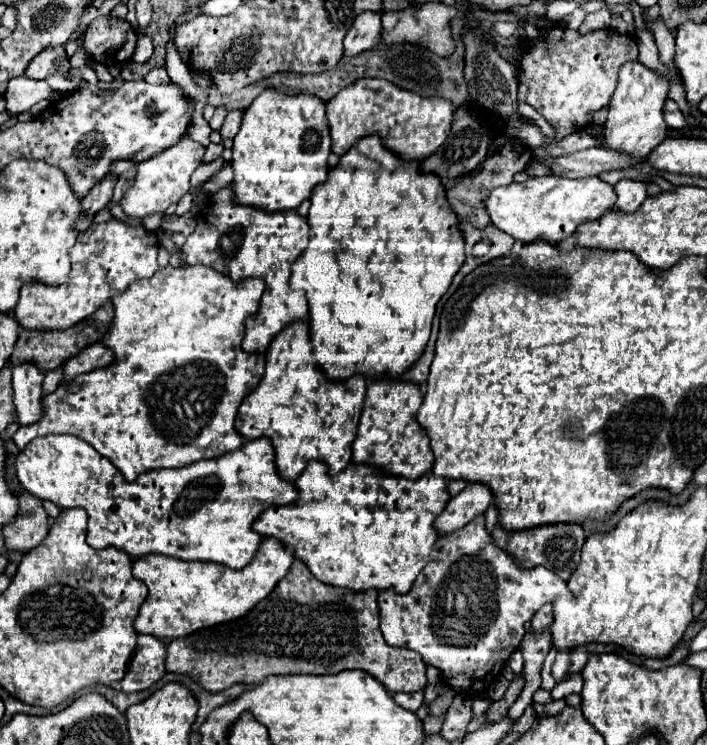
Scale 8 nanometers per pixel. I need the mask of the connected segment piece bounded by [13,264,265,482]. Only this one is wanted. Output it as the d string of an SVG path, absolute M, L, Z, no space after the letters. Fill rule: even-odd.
M169 264L165 268L159 268L151 280L147 278L147 280L133 282L127 288L127 292L111 298L113 308L115 308L115 316L113 316L113 322L111 322L111 326L109 326L109 330L107 330L107 334L103 336L101 342L107 344L107 348L113 350L113 354L115 354L113 364L79 376L77 380L71 382L71 386L69 384L59 384L55 392L45 396L41 420L35 422L35 424L29 424L29 426L21 426L17 430L17 434L13 436L15 444L19 448L25 448L35 436L49 436L49 434L73 434L73 436L79 436L81 440L89 442L101 456L109 458L111 464L123 474L123 478L127 482L135 482L139 474L149 472L149 470L183 468L183 466L189 466L189 464L193 464L197 460L203 460L203 458L217 458L217 456L223 456L227 452L239 450L243 446L243 436L235 430L237 410L239 410L241 400L259 384L259 380L263 378L263 372L265 372L265 354L261 354L261 352L245 352L243 346L241 346L243 336L245 336L245 322L257 314L261 296L263 296L263 280L247 278L247 280L233 282L229 276L223 276L223 274L219 274L219 272L215 272L213 268L207 268L207 266L179 266L179 268L175 268L175 266Z

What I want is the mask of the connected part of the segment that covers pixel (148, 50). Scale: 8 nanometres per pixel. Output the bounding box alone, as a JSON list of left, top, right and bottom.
[133,32,153,62]

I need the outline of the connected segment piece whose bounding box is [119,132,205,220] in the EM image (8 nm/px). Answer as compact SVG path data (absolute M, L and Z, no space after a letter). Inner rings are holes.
M185 132L177 144L165 148L163 152L139 162L139 170L135 180L131 182L131 186L127 188L127 192L121 198L121 208L129 218L139 218L143 220L149 214L155 212L165 212L171 204L177 204L181 200L183 194L187 194L191 190L189 186L189 176L191 172L201 164L201 158L205 154L205 148L199 146L199 142L195 142L189 132Z

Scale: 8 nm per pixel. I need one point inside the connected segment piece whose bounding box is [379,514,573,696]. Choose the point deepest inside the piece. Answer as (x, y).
(467, 612)

